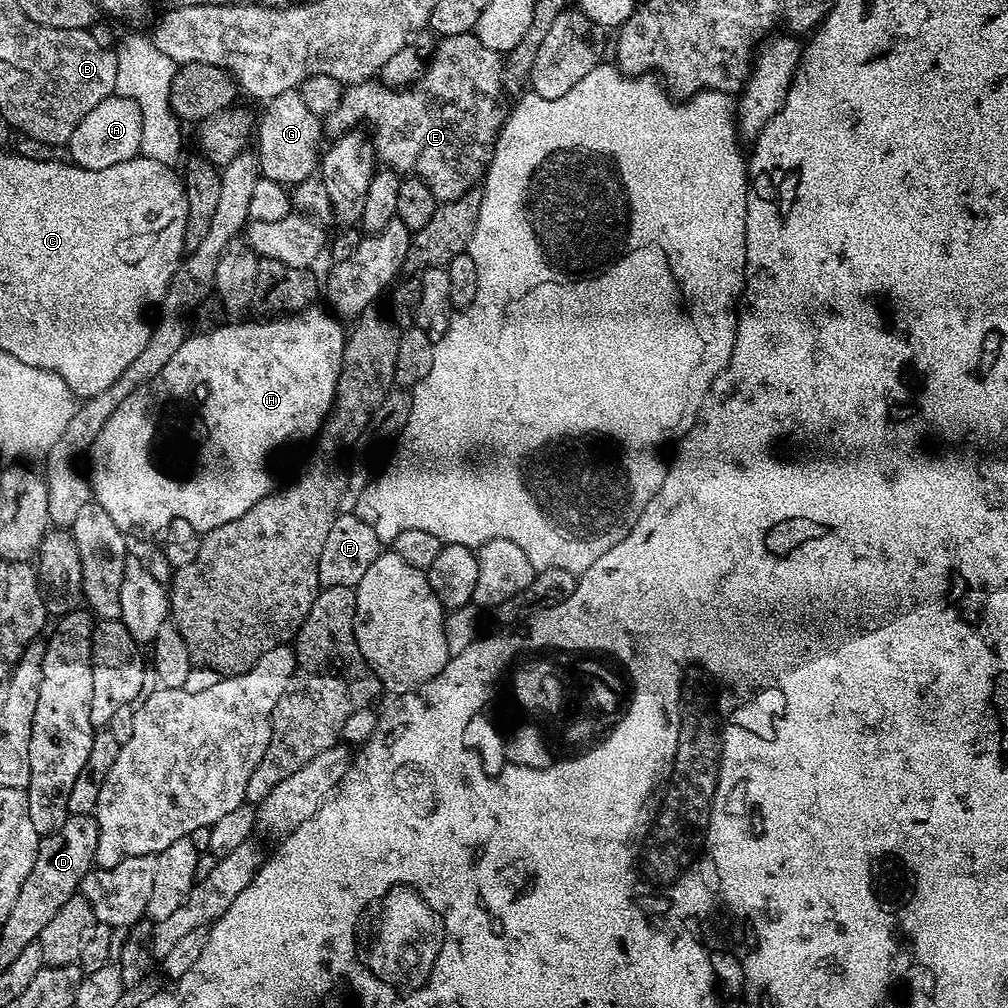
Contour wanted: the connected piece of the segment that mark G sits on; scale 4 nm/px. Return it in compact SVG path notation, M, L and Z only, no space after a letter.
M297 89L283 91L282 94L278 94L272 100L267 101L263 108L264 112L261 118L260 116L258 118L254 136L254 142L256 140L258 144L256 157L261 176L270 178L272 181L278 181L285 186L295 186L304 180L311 179L315 175L320 162L319 154L322 150L320 140L324 138L324 126L321 117L310 111Z

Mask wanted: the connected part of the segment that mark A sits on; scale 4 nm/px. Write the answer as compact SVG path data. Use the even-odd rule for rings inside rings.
M110 95L86 114L71 136L68 147L72 161L79 168L106 170L120 162L132 160L139 155L142 140L141 111L132 99Z

